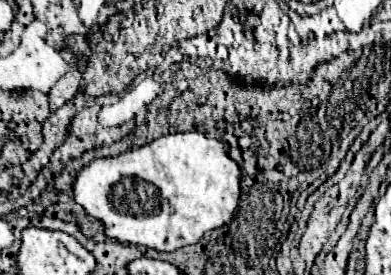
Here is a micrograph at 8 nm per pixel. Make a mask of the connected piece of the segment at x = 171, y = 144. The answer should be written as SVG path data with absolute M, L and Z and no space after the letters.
M188 131L160 137L144 147L120 153L118 157L94 159L78 173L74 199L88 215L104 223L108 237L122 243L152 247L156 251L176 251L198 243L206 231L230 223L240 199L240 179L238 163L226 153L220 141L208 139L200 131Z

